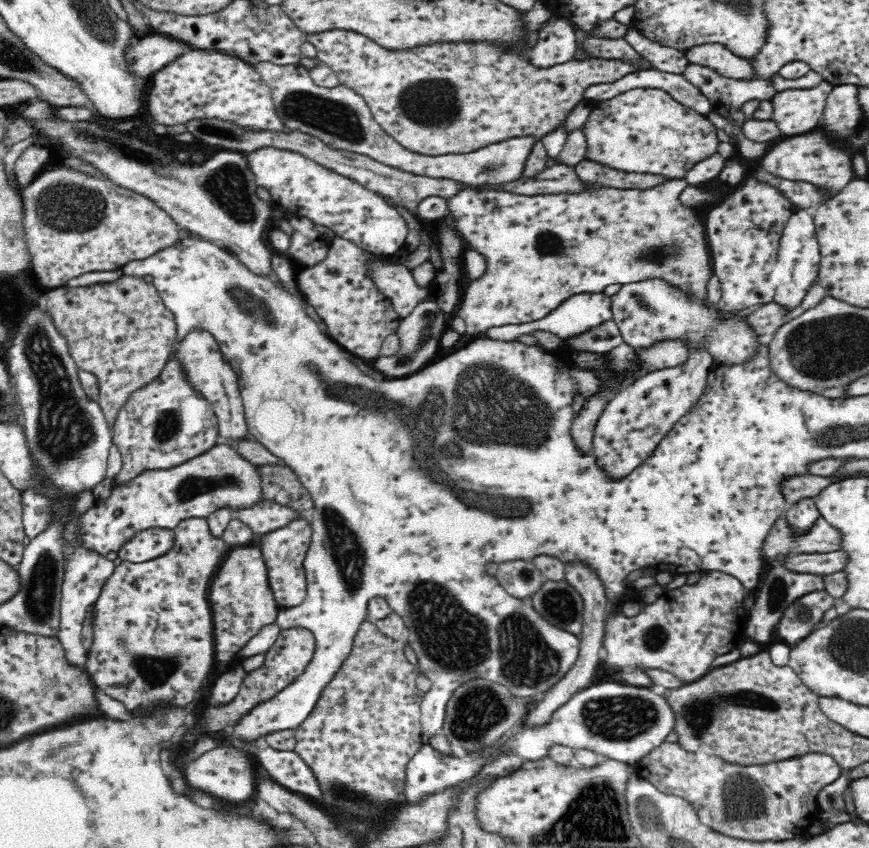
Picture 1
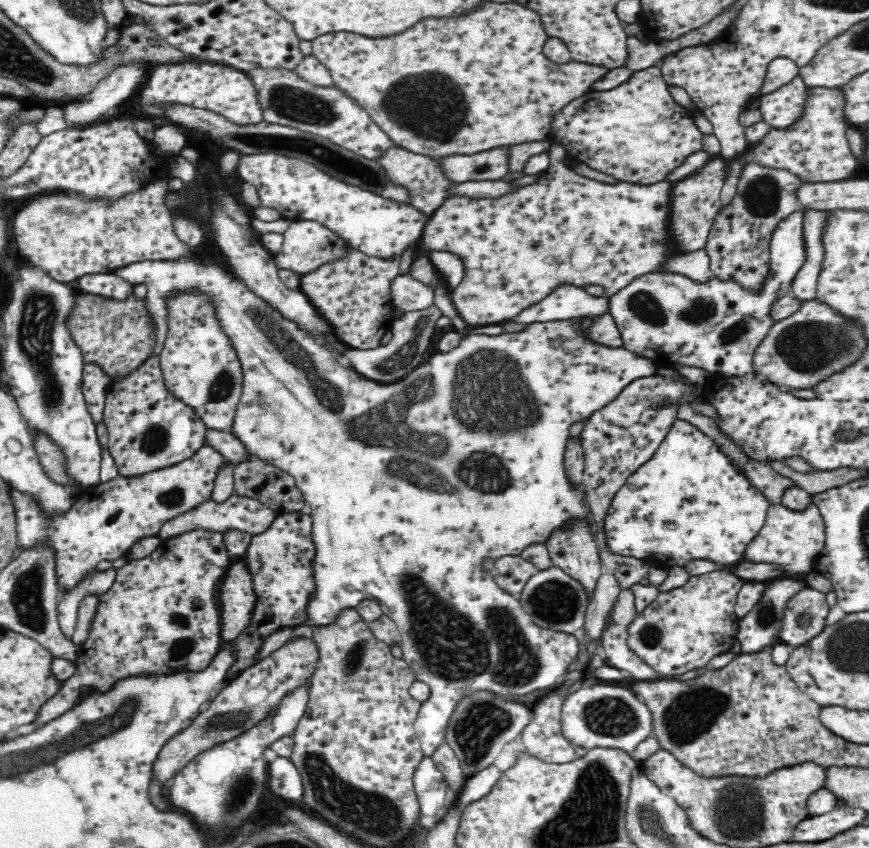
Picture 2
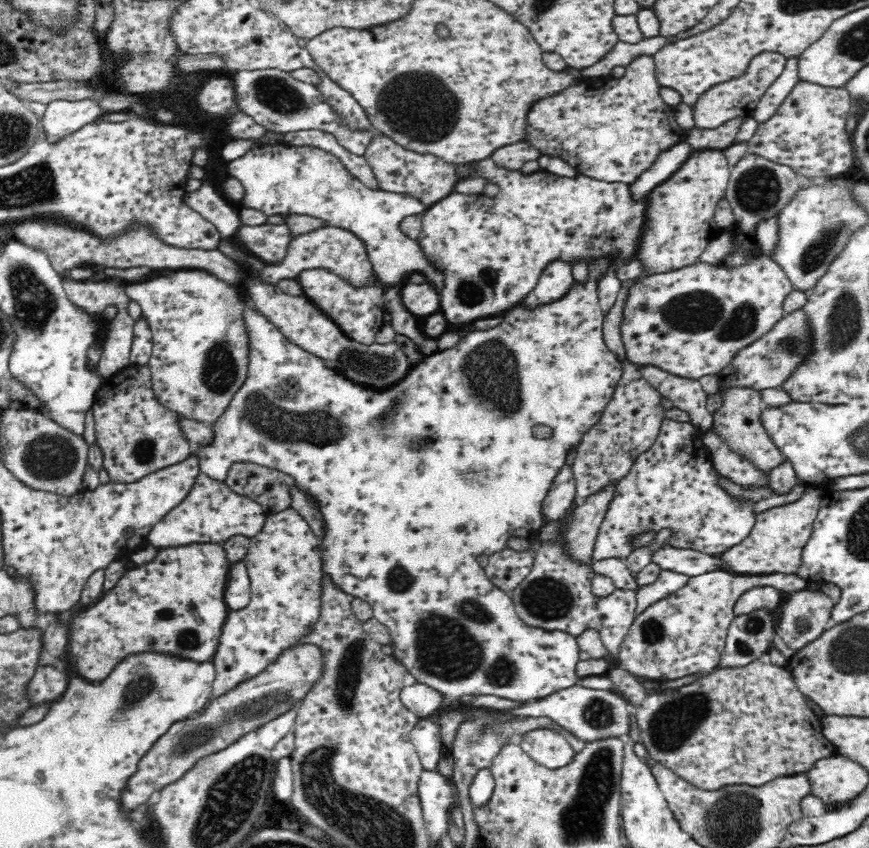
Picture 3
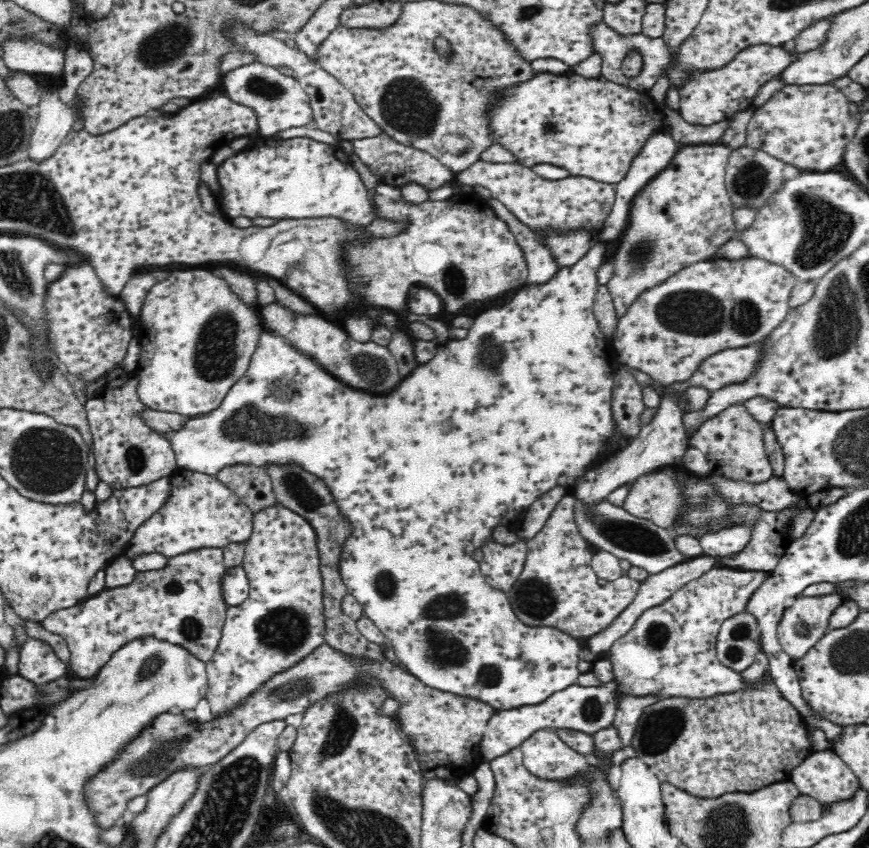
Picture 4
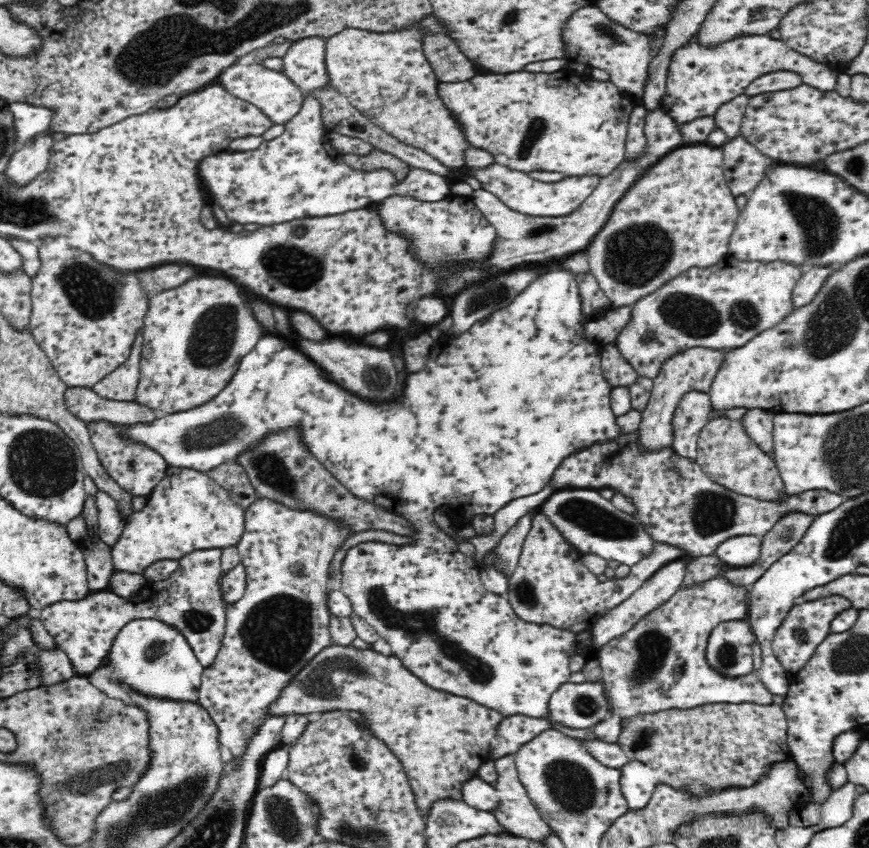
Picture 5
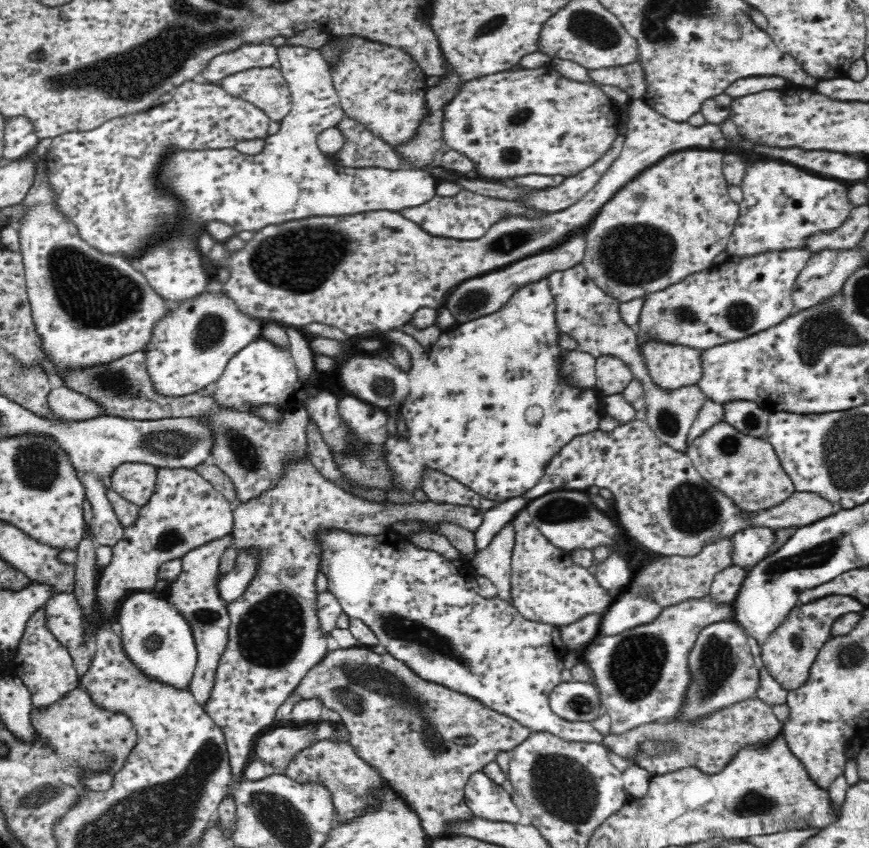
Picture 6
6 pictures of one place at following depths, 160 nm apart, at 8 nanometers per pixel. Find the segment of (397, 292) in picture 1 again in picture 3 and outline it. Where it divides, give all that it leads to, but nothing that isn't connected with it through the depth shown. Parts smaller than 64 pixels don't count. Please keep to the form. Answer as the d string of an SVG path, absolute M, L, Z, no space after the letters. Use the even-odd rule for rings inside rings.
M406 282L401 287L401 297L406 310L416 317L428 317L442 309L439 291L430 282L424 284Z

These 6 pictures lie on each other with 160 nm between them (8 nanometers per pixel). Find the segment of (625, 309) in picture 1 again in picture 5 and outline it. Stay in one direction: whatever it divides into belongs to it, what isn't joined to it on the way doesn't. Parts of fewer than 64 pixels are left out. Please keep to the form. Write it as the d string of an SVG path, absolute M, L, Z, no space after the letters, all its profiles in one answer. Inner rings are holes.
M728 254L714 266L686 270L632 304L633 318L614 344L639 376L646 378L652 378L665 358L681 350L692 347L725 350L744 346L751 338L777 326L790 312L794 312L793 288L806 268L805 264L794 266L794 263L782 259L772 262L743 261Z

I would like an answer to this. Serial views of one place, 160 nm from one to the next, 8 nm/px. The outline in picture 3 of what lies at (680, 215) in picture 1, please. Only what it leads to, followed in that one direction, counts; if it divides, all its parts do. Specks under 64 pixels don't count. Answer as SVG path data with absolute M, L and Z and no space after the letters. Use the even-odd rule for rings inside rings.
M491 157L471 163L468 179L482 178L490 184L496 184L500 191L496 196L486 194L461 194L452 192L438 202L428 206L422 214L422 227L415 239L421 253L426 257L432 269L442 276L442 286L438 287L441 297L440 312L450 324L465 326L477 320L506 312L510 307L523 301L537 283L541 270L547 262L562 259L572 262L574 259L590 259L613 255L616 264L610 266L606 276L598 282L599 305L606 316L612 308L622 280L615 278L615 268L633 258L641 224L646 216L646 199L633 202L628 186L622 182L603 182L577 174L573 178L558 177L552 172L538 170L525 174L518 170L496 166Z

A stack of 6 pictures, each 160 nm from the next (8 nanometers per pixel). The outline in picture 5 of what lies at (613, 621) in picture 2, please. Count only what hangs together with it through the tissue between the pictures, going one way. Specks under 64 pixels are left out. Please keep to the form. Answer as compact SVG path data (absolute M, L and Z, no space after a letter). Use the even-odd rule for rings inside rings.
M534 513L517 568L507 580L507 596L514 612L523 621L550 625L571 633L590 629L601 616L630 598L657 570L684 556L674 546L654 544L652 550L631 567L626 578L607 582L599 582L597 575L582 565L580 558L582 555L566 543L547 516Z

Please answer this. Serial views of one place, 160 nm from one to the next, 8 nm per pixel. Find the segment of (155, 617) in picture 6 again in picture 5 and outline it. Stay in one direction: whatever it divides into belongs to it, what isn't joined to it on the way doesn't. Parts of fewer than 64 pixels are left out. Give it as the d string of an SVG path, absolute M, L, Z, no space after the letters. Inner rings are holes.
M150 617L131 618L116 633L116 638L113 640L113 645L108 654L108 661L110 661L112 670L109 677L112 684L124 681L138 692L154 697L186 700L195 703L199 699L199 686L201 685L204 667L200 665L195 652L182 631L166 621Z

